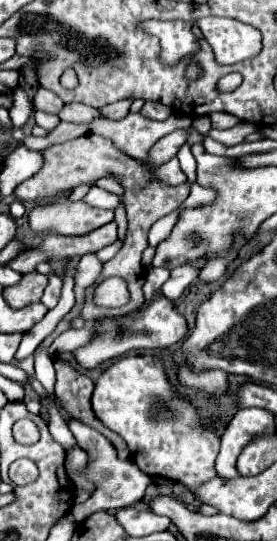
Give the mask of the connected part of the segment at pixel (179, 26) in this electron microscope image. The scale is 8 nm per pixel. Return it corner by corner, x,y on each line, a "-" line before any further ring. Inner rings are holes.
144,21
140,29
160,39
164,63
178,63
184,57
192,57
198,49
198,41
184,21

